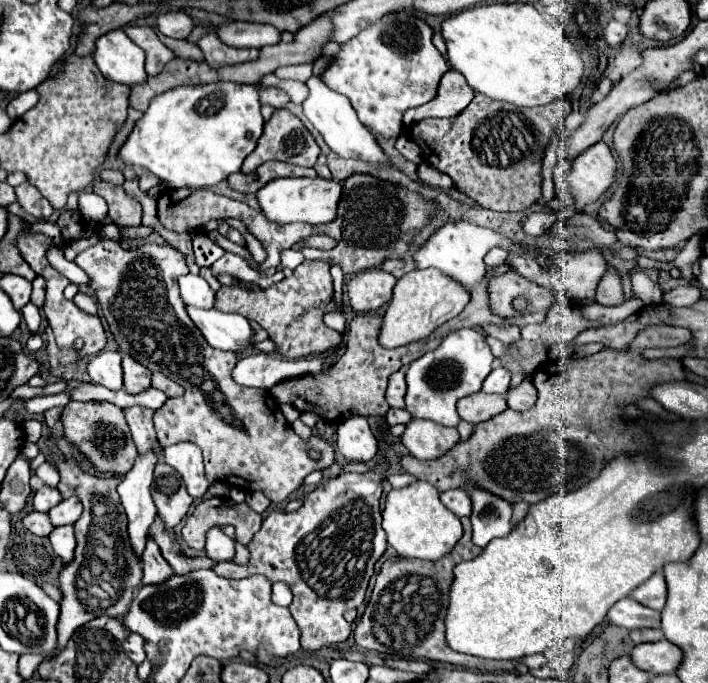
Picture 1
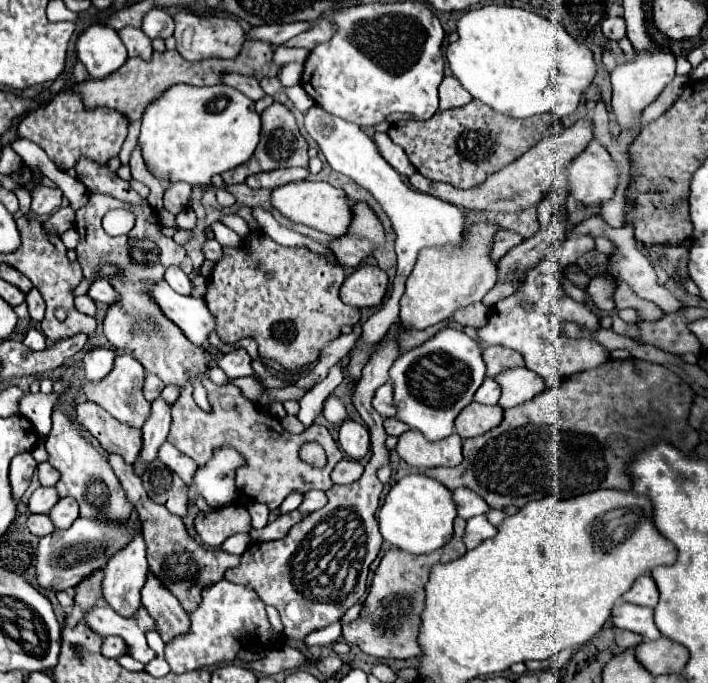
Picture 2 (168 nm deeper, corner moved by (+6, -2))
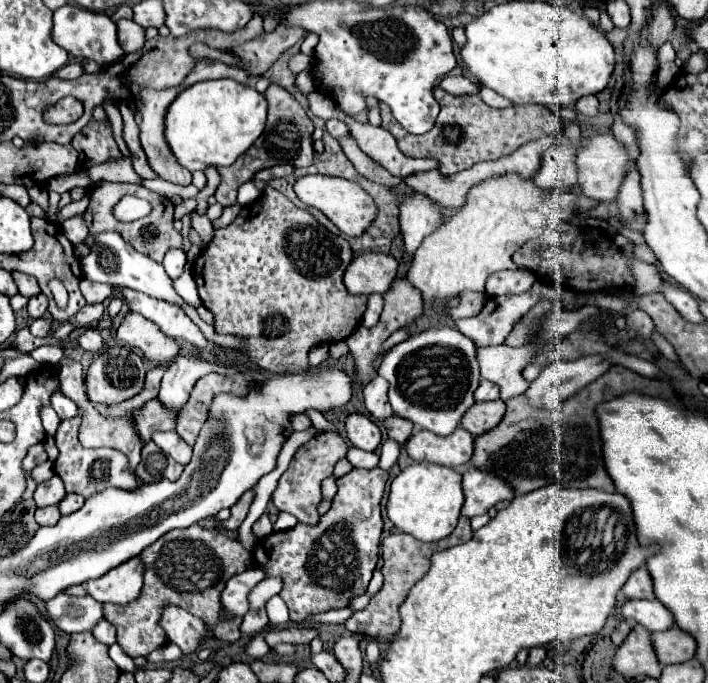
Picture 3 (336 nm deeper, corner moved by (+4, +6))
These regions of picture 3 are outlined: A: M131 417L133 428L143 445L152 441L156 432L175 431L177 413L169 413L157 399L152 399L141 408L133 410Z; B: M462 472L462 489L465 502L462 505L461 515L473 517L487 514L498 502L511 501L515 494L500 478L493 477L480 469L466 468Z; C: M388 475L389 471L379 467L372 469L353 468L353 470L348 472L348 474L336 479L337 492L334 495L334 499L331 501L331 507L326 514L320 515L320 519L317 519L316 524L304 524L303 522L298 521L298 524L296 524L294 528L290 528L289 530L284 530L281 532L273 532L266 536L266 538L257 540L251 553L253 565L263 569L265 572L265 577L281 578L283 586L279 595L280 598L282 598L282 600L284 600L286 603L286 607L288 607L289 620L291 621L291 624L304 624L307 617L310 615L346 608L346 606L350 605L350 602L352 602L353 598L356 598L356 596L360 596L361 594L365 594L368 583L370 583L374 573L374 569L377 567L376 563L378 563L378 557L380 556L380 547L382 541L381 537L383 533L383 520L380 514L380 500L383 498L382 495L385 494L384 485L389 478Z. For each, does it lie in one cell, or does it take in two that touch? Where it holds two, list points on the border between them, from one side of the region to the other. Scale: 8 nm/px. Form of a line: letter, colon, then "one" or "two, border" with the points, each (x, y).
A: one
B: one
C: one

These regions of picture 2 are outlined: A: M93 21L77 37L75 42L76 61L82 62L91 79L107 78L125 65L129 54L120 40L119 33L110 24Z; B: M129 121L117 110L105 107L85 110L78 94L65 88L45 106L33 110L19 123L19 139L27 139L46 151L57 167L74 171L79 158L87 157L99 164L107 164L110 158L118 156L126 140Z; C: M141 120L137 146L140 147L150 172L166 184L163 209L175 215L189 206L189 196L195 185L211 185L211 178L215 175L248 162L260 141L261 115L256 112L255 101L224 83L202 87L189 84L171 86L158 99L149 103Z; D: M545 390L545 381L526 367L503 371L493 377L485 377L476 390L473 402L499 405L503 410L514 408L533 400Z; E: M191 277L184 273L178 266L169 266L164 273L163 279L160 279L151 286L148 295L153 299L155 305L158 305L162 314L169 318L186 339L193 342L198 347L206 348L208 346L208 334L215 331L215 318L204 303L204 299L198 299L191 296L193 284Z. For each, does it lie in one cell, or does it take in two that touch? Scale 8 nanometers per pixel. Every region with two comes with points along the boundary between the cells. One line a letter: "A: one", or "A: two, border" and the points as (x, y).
A: one
B: one
C: two, border (166, 184), (170, 181), (184, 181), (192, 187)
D: two, border (493, 377), (493, 380), (500, 389), (498, 404)
E: two, border (162, 279), (179, 293), (190, 295)

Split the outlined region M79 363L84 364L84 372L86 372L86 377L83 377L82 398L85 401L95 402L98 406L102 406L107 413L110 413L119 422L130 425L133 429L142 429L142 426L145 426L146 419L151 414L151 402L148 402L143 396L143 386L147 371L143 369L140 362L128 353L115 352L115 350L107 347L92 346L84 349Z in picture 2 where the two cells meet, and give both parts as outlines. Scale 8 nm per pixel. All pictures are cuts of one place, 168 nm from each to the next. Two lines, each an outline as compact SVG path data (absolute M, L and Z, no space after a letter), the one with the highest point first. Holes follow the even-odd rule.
M88 347L82 352L79 363L84 364L86 377L84 380L91 382L101 381L114 367L118 352L107 347Z
M118 352L114 367L109 374L106 374L106 377L98 382L84 380L81 396L85 401L95 402L98 406L102 406L119 422L130 425L133 429L142 429L151 414L151 402L143 396L146 373L147 371L143 369L138 360L128 353Z

